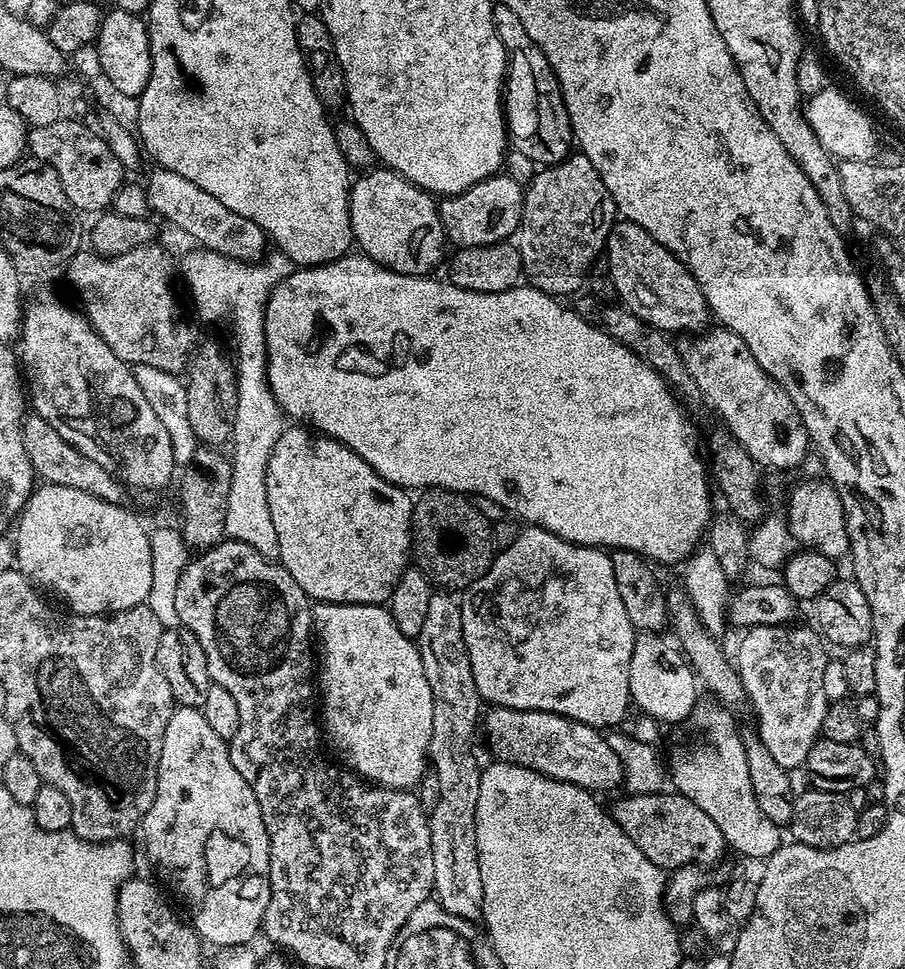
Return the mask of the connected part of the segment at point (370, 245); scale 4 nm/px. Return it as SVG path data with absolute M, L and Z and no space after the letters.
M376 166L357 176L360 177L355 177L348 197L355 247L391 272L407 276L435 273L435 268L445 263L446 245L437 201L391 168Z

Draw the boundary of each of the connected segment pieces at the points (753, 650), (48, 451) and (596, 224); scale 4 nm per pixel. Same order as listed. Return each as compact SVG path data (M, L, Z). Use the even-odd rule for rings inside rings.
M758 624L743 633L740 649L734 652L734 663L744 684L747 703L756 711L756 724L760 740L770 750L770 758L778 766L789 770L803 769L810 754L810 746L822 736L822 722L830 701L822 690L822 673L830 659L829 649L815 627L792 628L788 624Z
M35 414L25 415L22 442L26 444L26 454L32 463L33 473L39 479L41 476L41 481L44 484L70 486L70 490L82 490L82 494L102 498L102 502L110 502L111 504L125 503L124 492L126 493L126 488L125 485L120 483L117 476L110 474L110 470L98 466L98 462L94 462L94 458L86 458L86 454L82 454L82 450L70 446L70 442L66 442L62 438L62 434L58 434L58 430L54 430L50 426L50 422L46 422L46 418ZM36 432L45 432L48 437L45 440L38 441L35 448L32 439L35 438Z
M572 154L560 164L541 167L527 185L518 233L527 283L557 298L579 293L592 264L601 259L617 219L616 203L610 198L610 190L606 190L606 182L598 178L590 158Z

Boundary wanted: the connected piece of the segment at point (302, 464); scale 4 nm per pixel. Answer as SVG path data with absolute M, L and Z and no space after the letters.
M300 426L285 427L284 433L280 435L274 446L274 454L270 454L268 469L264 475L266 478L266 502L270 502L270 519L274 522L274 530L278 534L279 563L283 564L286 571L294 578L294 582L298 582L298 586L302 586L302 590L313 601L325 604L387 605L392 598L394 586L398 586L400 575L410 564L414 500L408 497L411 495L405 489L382 478L360 455L354 450L350 450L345 444L338 443L331 436L313 434L311 431L303 432L303 430L308 431Z

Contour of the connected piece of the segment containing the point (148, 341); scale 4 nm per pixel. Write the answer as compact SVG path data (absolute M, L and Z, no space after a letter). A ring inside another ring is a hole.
M153 242L117 256L98 256L91 250L80 250L68 261L66 271L77 298L84 303L83 315L120 360L129 366L145 364L160 371L180 374L193 355L197 340L191 326L180 321L176 288L172 285L172 260L158 245Z

